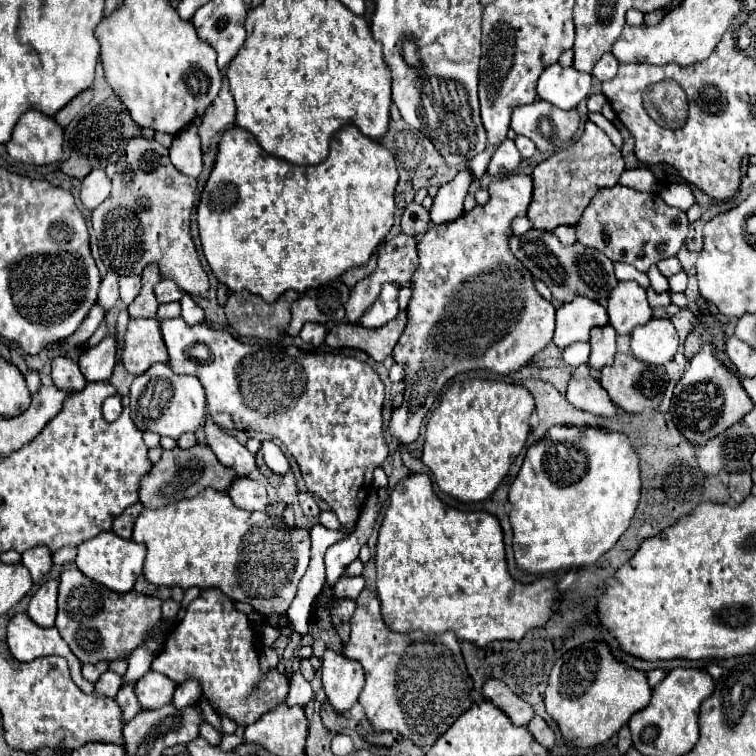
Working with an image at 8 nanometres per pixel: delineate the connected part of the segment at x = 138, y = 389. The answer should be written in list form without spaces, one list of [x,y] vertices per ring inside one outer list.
[[[156,363],[130,385],[130,417],[140,431],[154,431],[178,439],[184,433],[196,433],[204,427],[206,393],[198,377],[176,375],[168,365]]]

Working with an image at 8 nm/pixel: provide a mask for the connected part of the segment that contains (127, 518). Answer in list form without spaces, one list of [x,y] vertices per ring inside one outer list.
[[[136,503],[136,505],[132,505],[132,507],[128,507],[116,521],[114,521],[114,527],[112,527],[112,531],[116,533],[116,535],[120,535],[120,537],[124,537],[124,539],[130,539],[132,537],[132,527],[134,527],[134,521],[136,521],[136,517],[140,515],[140,511],[144,509],[144,505],[140,505],[140,503]]]

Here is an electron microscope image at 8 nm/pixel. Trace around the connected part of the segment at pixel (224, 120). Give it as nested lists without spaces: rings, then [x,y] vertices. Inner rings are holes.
[[[224,79],[218,97],[216,97],[214,103],[206,109],[206,113],[204,113],[204,117],[202,117],[202,123],[200,123],[200,129],[198,129],[202,153],[208,153],[208,149],[210,149],[212,131],[224,129],[224,127],[228,127],[228,125],[234,123],[234,113],[236,113],[236,109],[234,109],[234,99],[232,99],[230,89],[228,89],[228,83],[226,83],[226,79]]]

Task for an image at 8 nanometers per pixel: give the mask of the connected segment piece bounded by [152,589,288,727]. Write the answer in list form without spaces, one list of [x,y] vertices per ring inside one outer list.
[[[204,589],[196,601],[192,601],[186,609],[184,619],[178,623],[178,627],[166,637],[160,653],[152,661],[152,669],[164,673],[170,677],[176,685],[196,679],[204,691],[204,697],[210,701],[210,705],[224,717],[230,717],[242,727],[252,725],[262,713],[278,707],[288,697],[288,679],[286,675],[280,675],[276,669],[262,671],[260,669],[260,639],[254,631],[250,619],[246,613],[238,611],[234,601],[224,595],[220,589]]]

